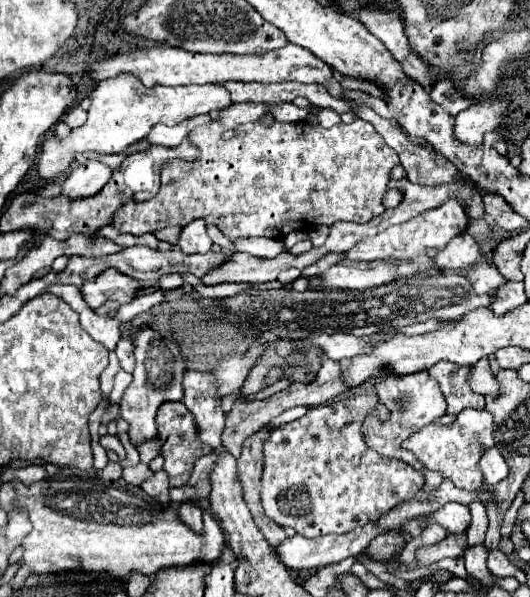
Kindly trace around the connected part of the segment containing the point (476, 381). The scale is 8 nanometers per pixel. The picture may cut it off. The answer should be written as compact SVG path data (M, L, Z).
M487 357L482 358L473 365L469 383L471 383L471 389L473 389L475 393L483 396L497 396L499 386L495 375L493 375L491 369L489 369L489 359Z

